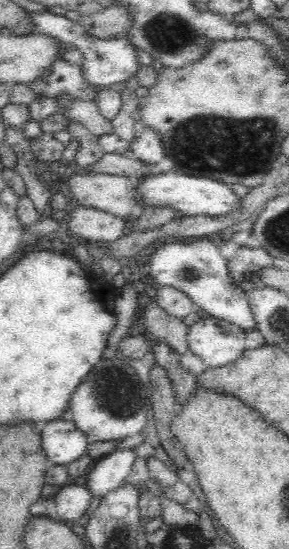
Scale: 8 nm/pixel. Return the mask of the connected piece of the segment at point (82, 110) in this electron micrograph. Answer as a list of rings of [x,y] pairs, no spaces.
[[[58,95],[54,97],[48,97],[53,98],[56,100],[56,103],[60,105],[62,108],[61,112],[58,112],[58,114],[63,115],[66,118],[66,121],[69,122],[76,122],[76,123],[82,123],[88,131],[90,131],[91,134],[94,134],[95,136],[98,136],[99,138],[106,134],[113,133],[111,122],[106,120],[102,114],[100,114],[97,105],[92,101],[86,101],[86,100],[80,100],[80,99],[73,99],[69,95]]]

